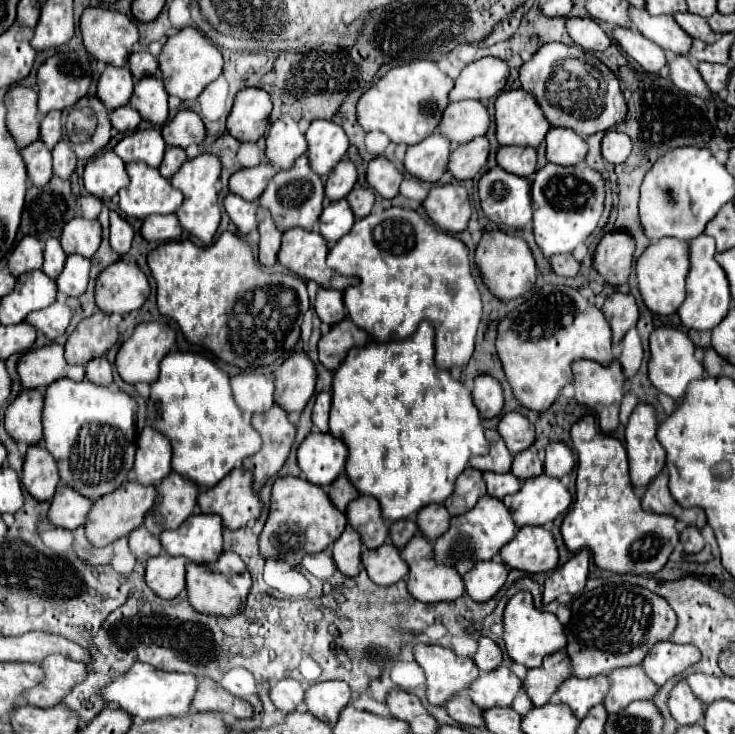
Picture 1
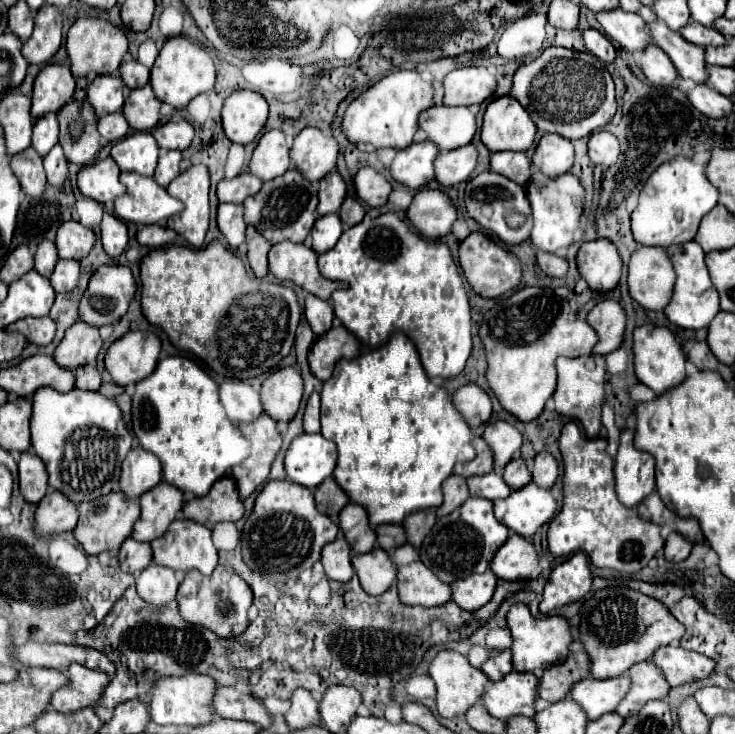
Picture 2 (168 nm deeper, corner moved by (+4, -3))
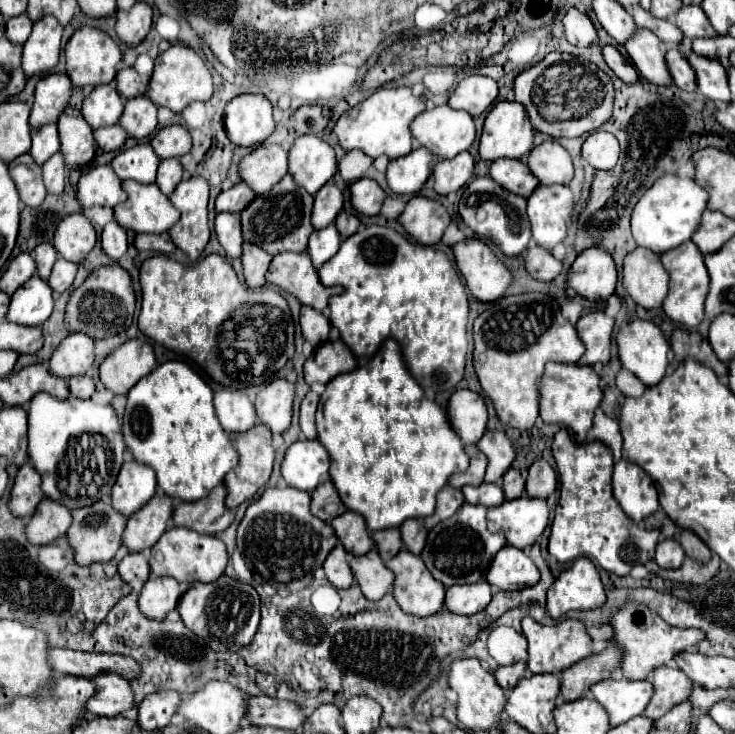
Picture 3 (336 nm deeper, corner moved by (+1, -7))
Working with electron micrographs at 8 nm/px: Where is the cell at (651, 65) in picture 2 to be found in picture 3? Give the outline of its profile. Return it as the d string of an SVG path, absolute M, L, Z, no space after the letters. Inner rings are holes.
M671 47L665 55L667 61L667 69L671 75L671 83L683 91L695 91L697 83L695 83L695 75L691 71L691 65L687 63L687 59L683 59L683 55L679 55L677 47Z

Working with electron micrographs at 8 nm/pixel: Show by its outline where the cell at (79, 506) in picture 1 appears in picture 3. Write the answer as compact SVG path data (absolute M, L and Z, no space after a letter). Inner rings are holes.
M45 497L35 515L27 521L25 533L31 545L47 545L53 543L57 537L65 535L69 525L73 523L71 511L67 507L63 507L61 503L55 503L53 499Z

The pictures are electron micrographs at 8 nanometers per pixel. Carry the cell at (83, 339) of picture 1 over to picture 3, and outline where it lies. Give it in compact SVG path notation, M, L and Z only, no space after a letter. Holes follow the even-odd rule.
M69 333L55 349L49 371L61 379L83 375L95 361L95 341L85 333Z

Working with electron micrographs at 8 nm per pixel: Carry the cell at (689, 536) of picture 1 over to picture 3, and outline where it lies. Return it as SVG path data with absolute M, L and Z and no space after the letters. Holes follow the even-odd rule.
M665 539L659 543L657 547L657 555L655 555L659 567L663 569L677 569L683 565L685 559L685 551L681 549L681 545L673 539Z

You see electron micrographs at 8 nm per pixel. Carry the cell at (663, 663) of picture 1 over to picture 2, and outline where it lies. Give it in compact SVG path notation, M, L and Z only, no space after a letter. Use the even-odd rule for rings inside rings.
M676 645L660 647L654 653L654 663L664 671L672 687L706 679L708 675L712 675L716 665L716 661L712 661L710 657L676 647Z

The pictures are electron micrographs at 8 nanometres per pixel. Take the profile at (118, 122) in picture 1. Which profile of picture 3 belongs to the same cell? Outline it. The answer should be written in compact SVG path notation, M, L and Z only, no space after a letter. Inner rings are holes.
M119 123L95 129L95 141L97 141L101 151L117 151L117 149L121 149L121 145L125 143L127 137L129 137L127 131Z

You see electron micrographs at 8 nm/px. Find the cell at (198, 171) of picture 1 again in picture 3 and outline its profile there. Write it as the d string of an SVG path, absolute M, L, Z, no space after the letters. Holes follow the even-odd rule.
M191 177L181 181L171 195L171 203L181 211L177 225L169 229L173 243L183 249L191 261L195 261L209 241L207 221L209 183L203 177Z

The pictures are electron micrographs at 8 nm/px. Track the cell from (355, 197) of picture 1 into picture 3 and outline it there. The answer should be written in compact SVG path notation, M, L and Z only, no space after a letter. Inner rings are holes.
M341 211L341 213L337 215L337 219L335 219L335 225L337 225L337 229L339 229L341 239L347 239L347 237L351 237L351 235L357 231L357 227L361 225L361 221L359 221L357 215L353 215L353 213L349 213L349 211Z

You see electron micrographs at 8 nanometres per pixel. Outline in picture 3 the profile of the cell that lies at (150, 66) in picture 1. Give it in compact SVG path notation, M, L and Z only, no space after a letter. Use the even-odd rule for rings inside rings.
M123 67L123 69L117 71L115 83L117 83L117 91L125 99L131 99L131 97L139 97L139 95L143 95L147 91L149 77L139 75L133 67Z

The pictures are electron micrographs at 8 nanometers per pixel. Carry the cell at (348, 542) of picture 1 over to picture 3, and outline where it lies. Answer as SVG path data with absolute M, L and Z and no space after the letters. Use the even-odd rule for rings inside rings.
M337 545L323 563L329 583L333 583L337 589L349 589L353 583L353 571L351 571L347 559L349 557L347 557L347 551L343 549L343 545Z

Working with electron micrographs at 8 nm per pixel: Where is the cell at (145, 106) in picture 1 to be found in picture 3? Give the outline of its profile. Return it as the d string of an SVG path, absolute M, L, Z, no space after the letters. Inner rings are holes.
M145 95L129 99L119 123L137 139L149 137L157 127L157 105Z

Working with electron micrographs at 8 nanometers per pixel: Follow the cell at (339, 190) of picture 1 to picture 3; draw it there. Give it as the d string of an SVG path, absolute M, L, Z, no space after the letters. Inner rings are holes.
M329 181L315 195L311 223L315 223L315 229L323 229L335 221L341 209L343 209L343 193L333 181Z

